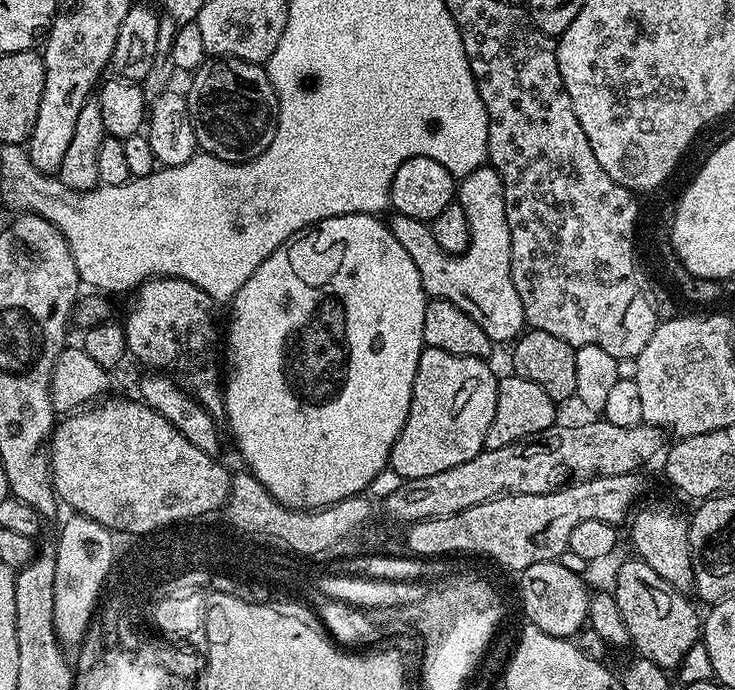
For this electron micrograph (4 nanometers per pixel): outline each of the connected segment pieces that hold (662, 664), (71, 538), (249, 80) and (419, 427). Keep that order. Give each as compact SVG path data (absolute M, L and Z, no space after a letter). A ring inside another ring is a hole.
M631 559L621 562L614 587L618 610L622 610L622 622L626 622L631 647L636 647L641 657L656 663L660 668L679 669L690 646L701 639L701 613L696 613L695 606L688 601L689 597L685 593L672 588L666 578L658 578L658 573L650 570L644 560Z
M79 514L69 515L69 520L60 528L54 551L54 630L62 645L66 640L76 640L80 628L88 621L88 612L95 612L92 599L96 588L104 588L112 566L118 559L113 533L98 522Z
M208 58L191 73L192 85L186 91L188 113L194 126L196 143L201 153L217 156L235 164L258 158L274 142L278 122L278 102L276 91L270 82L267 71L261 65L251 64L249 60L231 58Z
M425 347L420 353L418 370L412 383L410 414L392 447L390 468L400 475L401 481L427 478L441 470L450 470L450 466L462 466L462 462L470 462L470 458L484 451L490 422L494 422L498 379L490 365L488 360L466 358L462 354L450 354L437 348Z

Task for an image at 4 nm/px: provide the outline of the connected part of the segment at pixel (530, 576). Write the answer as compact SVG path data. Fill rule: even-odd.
M547 560L535 564L519 573L520 600L524 603L524 612L528 615L527 623L533 628L540 628L551 636L575 637L580 627L589 623L590 592L584 585L585 577L574 570L566 570L558 562Z

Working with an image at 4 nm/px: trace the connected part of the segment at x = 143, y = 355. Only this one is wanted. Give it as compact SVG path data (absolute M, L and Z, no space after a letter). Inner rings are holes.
M158 276L145 280L135 289L132 305L128 308L128 317L122 320L128 351L131 359L145 364L145 369L155 370L160 374L167 374L197 400L213 418L223 417L224 414L224 385L222 383L222 368L216 365L216 359L222 356L222 324L216 321L218 305L194 282L174 278L173 276Z

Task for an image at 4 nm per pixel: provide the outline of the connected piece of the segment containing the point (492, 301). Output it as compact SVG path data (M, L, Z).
M485 166L463 177L458 184L458 202L462 210L466 210L466 222L470 226L470 246L459 256L452 256L443 252L436 240L425 238L420 244L420 252L418 251L418 274L422 278L422 286L431 299L445 300L458 306L462 314L470 314L470 318L474 318L474 322L478 322L478 326L486 330L493 342L515 341L525 331L526 321L522 298L518 298L518 290L514 290L514 278L510 274L510 226L506 222L506 198L502 178L495 168Z

